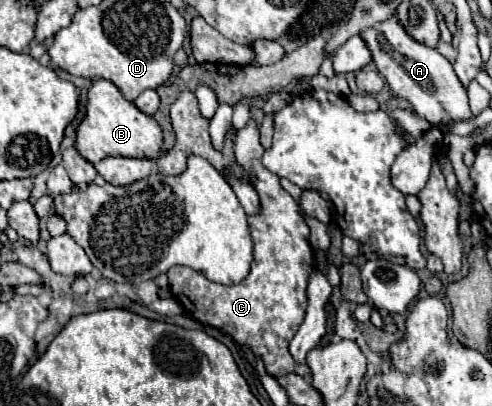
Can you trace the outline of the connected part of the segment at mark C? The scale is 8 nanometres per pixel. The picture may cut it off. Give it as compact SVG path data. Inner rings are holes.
M252 117L248 125L236 133L234 141L236 161L254 177L254 187L262 203L262 213L248 217L254 241L254 263L250 275L242 283L228 287L208 281L202 273L190 267L172 267L168 269L168 281L174 299L182 305L186 315L230 333L240 345L248 345L264 359L266 371L272 377L286 373L310 377L310 367L296 363L288 351L288 343L296 335L306 313L306 275L314 265L312 247L308 243L310 229L300 215L298 203L282 189L280 179L262 167L262 151L264 147L260 145L258 125Z

